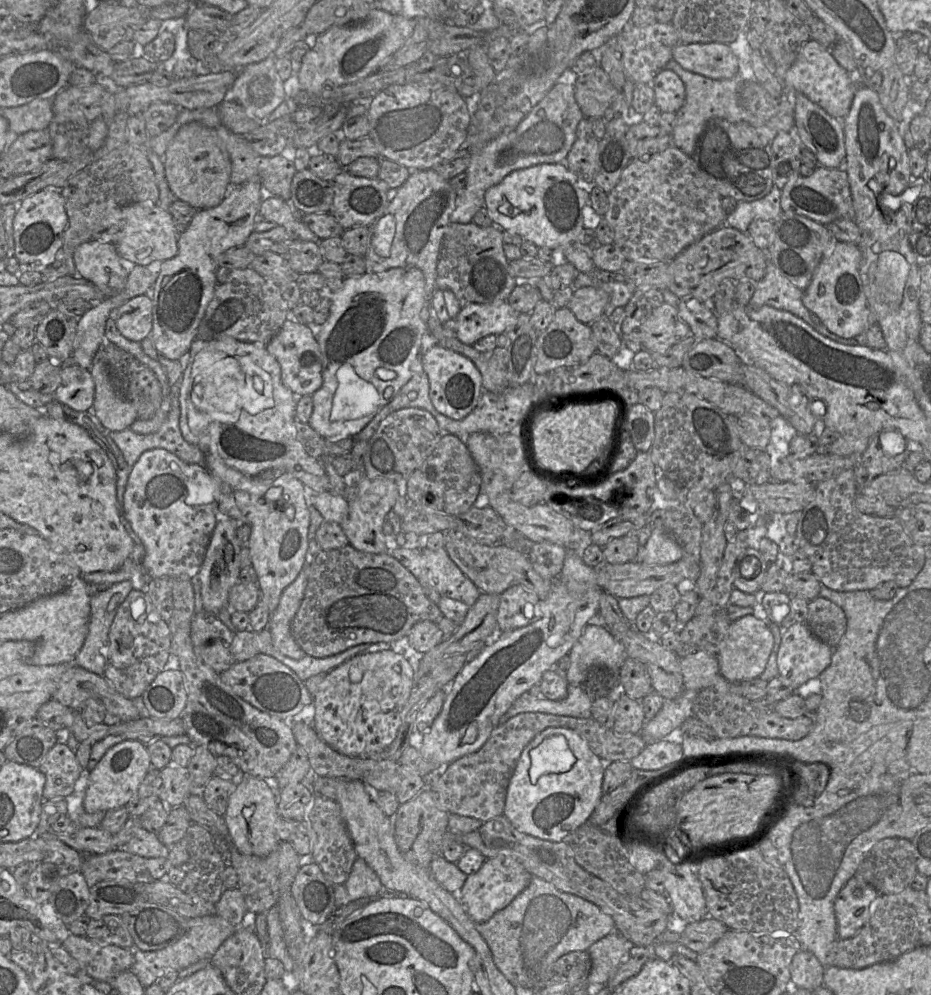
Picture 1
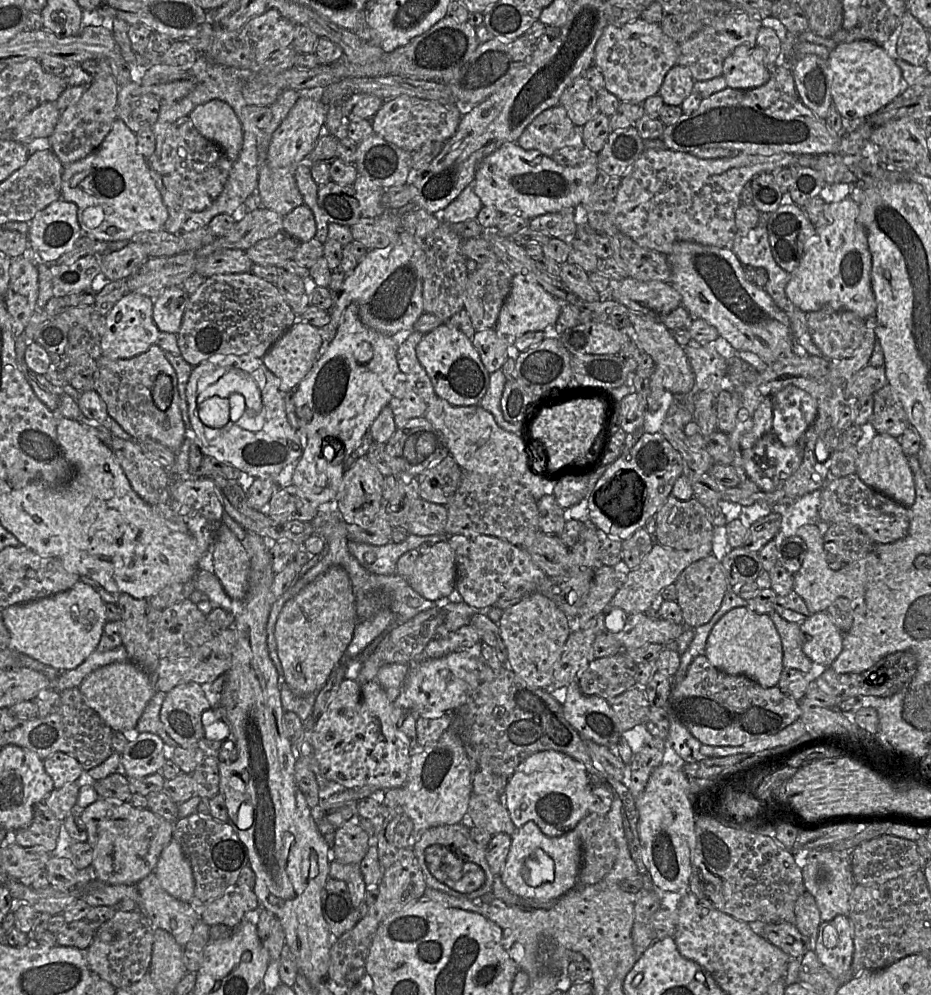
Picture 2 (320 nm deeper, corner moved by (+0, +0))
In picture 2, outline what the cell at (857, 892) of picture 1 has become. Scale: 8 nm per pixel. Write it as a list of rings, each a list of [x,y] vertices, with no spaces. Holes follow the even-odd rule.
[[[837,915],[819,926],[814,952],[820,963],[834,977],[846,975],[854,953],[853,925],[848,916]]]

